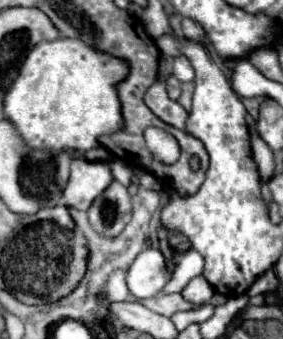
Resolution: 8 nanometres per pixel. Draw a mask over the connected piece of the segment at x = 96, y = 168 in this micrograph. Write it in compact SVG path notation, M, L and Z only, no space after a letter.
M74 160L70 164L70 180L64 190L64 206L88 210L94 198L98 198L110 186L110 180L114 180L110 162Z

